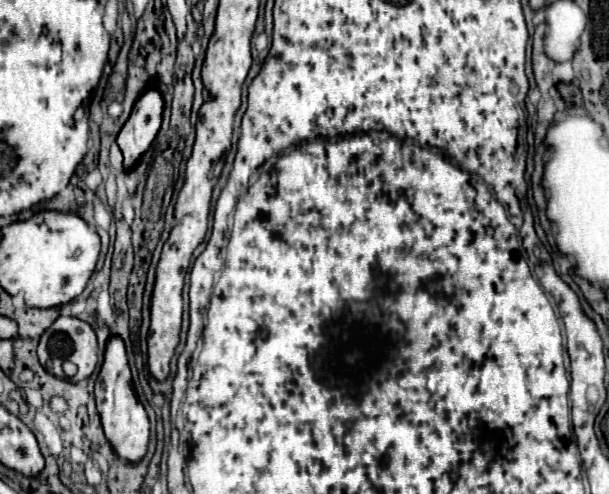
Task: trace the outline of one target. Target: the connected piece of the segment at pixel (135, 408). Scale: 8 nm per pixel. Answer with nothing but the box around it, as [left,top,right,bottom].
[96,336,150,460]

